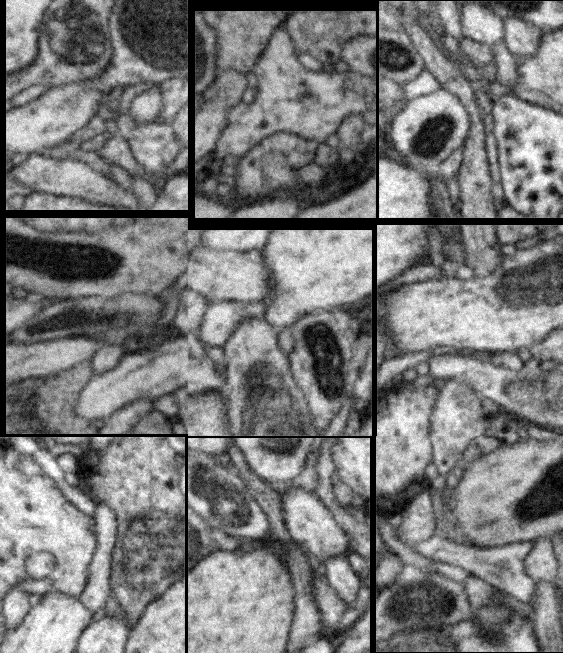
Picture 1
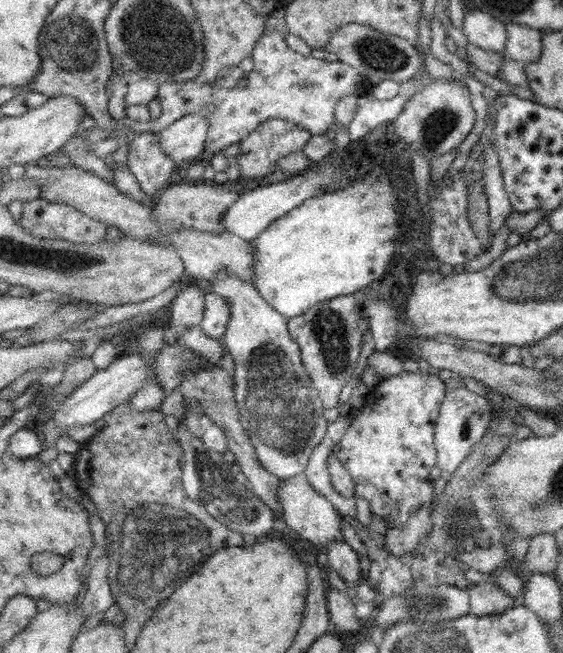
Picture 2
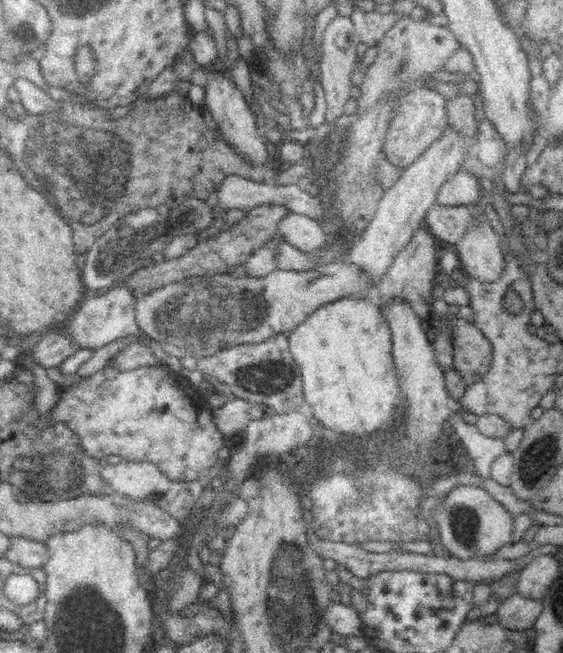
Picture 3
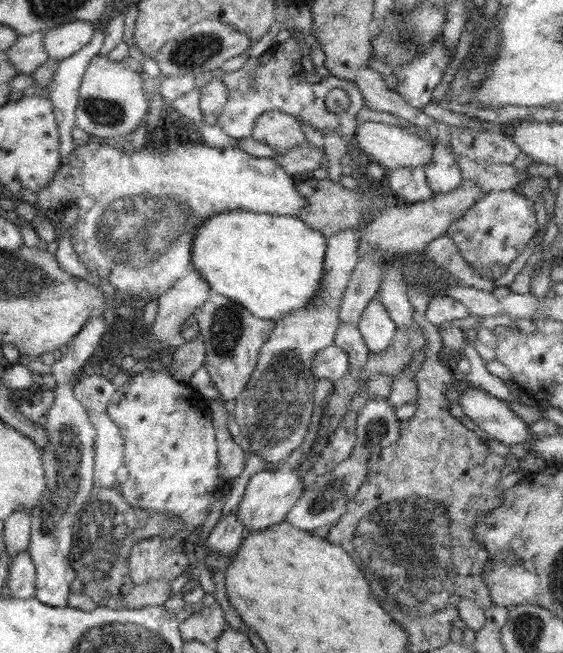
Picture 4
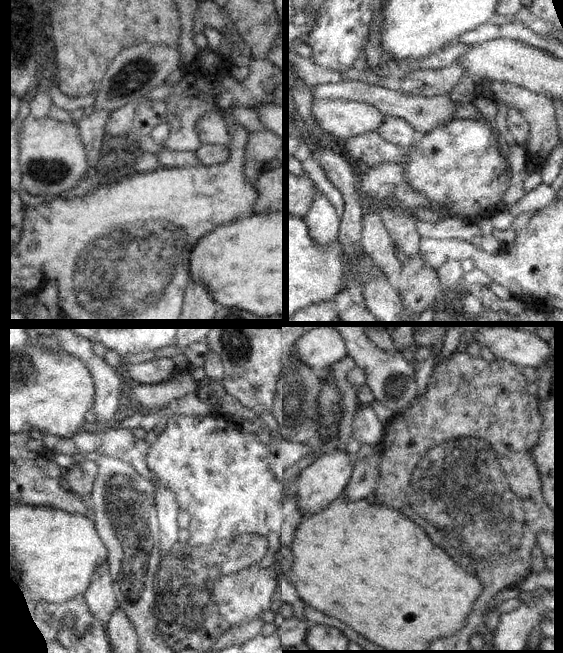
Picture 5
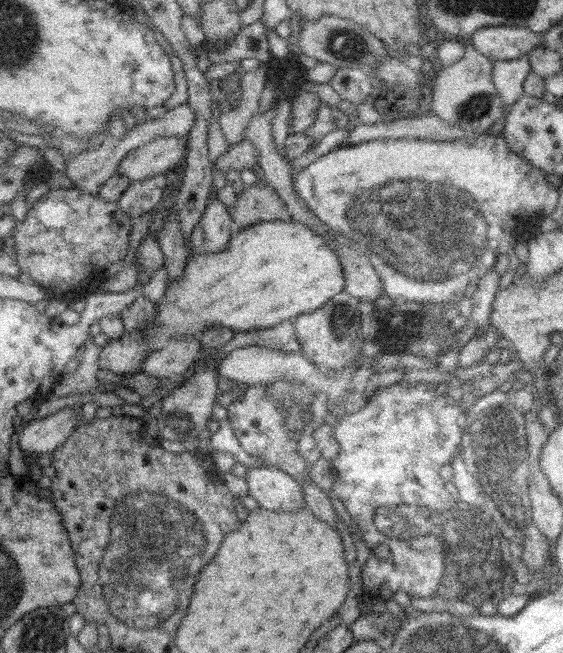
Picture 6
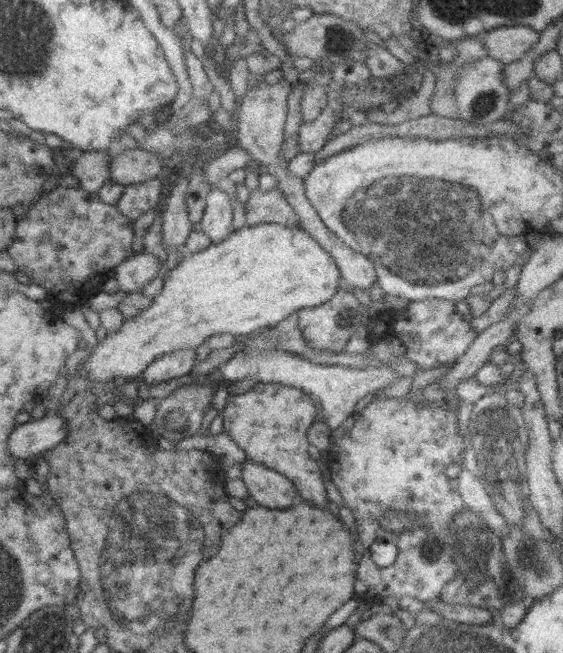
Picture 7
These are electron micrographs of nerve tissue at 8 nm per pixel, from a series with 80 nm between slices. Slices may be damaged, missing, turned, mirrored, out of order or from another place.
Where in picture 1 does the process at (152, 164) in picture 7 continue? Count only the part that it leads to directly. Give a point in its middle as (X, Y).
(200, 137)

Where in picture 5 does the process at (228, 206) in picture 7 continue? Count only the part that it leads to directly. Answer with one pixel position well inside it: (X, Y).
(322, 222)

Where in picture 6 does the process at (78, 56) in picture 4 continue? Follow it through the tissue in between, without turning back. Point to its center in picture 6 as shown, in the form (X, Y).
(510, 77)

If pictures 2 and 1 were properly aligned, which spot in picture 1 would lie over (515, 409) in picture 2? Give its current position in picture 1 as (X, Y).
(516, 416)

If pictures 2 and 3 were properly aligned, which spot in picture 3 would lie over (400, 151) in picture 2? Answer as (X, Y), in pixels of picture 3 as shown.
(437, 470)

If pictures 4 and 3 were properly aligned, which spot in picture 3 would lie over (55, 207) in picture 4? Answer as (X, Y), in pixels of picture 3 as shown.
(365, 568)

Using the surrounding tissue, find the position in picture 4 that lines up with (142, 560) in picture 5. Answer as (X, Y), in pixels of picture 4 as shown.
(67, 499)

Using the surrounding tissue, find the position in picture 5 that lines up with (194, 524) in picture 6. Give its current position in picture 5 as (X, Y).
(417, 482)

